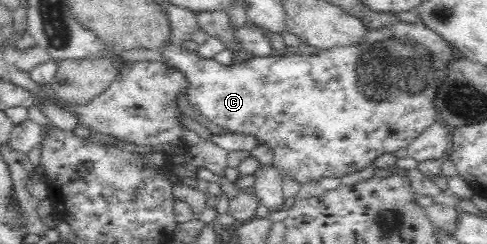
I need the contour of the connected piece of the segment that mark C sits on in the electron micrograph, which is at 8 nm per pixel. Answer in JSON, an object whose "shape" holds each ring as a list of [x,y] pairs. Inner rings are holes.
{"shape":[[[396,21],[395,23],[381,26],[378,28],[369,29],[368,32],[355,43],[347,45],[332,45],[330,48],[318,49],[316,52],[310,52],[306,55],[304,52],[298,52],[292,54],[291,52],[284,51],[281,55],[268,55],[268,56],[255,56],[250,57],[244,62],[236,62],[234,64],[223,65],[216,62],[213,58],[202,58],[197,52],[186,49],[181,40],[173,39],[173,41],[161,48],[162,56],[166,60],[166,64],[175,67],[186,79],[187,85],[185,86],[186,100],[193,106],[198,112],[200,112],[202,118],[212,126],[220,126],[224,132],[232,132],[232,134],[238,134],[242,136],[252,136],[259,144],[264,144],[268,148],[272,148],[274,152],[274,167],[279,170],[280,175],[284,178],[292,178],[294,182],[301,184],[308,184],[308,182],[314,182],[320,180],[320,178],[339,178],[348,174],[352,175],[354,172],[360,172],[364,168],[368,168],[370,165],[374,165],[374,160],[384,156],[386,154],[394,154],[396,150],[400,148],[408,148],[422,132],[432,127],[432,124],[438,122],[438,109],[434,105],[434,98],[440,90],[440,86],[444,84],[446,76],[448,76],[448,68],[450,64],[461,58],[462,54],[454,46],[446,42],[438,33],[430,30],[427,26],[424,26],[422,21],[414,22],[410,24],[404,21]]]}

